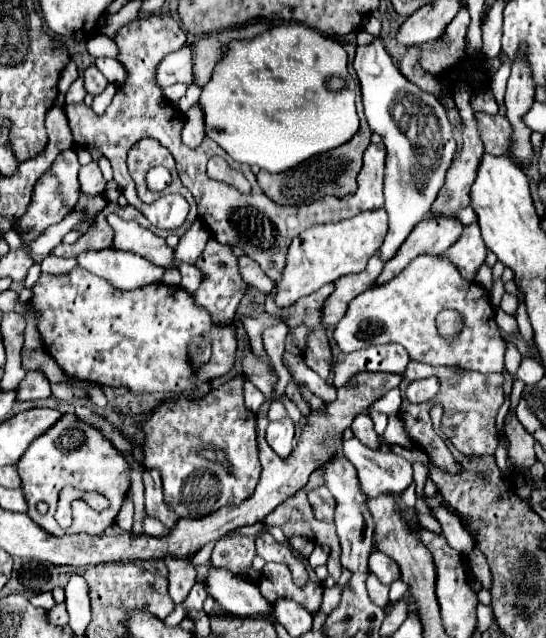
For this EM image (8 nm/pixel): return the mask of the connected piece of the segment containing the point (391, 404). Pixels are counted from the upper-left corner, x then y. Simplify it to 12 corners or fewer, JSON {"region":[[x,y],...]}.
{"region":[[398,387],[375,400],[367,412],[395,415],[402,403]]}

